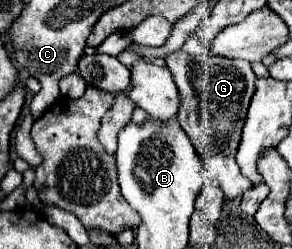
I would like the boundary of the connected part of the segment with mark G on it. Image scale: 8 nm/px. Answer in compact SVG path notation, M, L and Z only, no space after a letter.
M170 53L166 55L166 63L182 99L182 105L178 111L178 121L182 125L182 131L188 135L196 153L200 155L206 173L220 181L220 187L226 195L226 203L230 203L232 199L236 199L238 195L242 195L252 187L252 183L240 173L240 167L236 163L236 149L238 149L238 139L242 133L246 109L254 95L256 75L250 63L230 61L224 57L210 57L210 59L202 59L200 63L200 57Z

